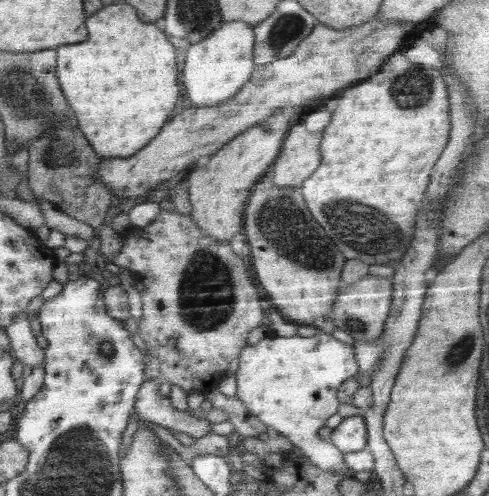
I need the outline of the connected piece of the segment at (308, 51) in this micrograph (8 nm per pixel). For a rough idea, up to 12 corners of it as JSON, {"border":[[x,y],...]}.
{"border":[[318,22],[236,96],[189,107],[94,176],[117,200],[213,157],[285,106],[376,75],[413,22]]}

